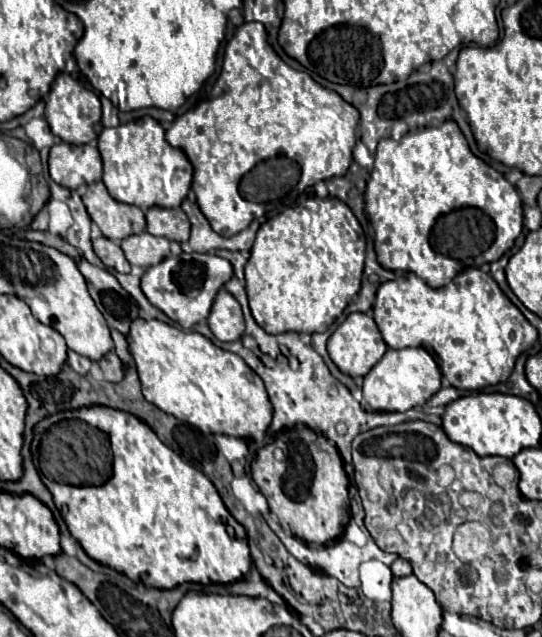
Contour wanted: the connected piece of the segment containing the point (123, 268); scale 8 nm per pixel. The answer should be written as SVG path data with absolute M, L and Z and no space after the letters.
M97 238L93 240L93 248L95 248L95 254L101 258L101 262L107 266L107 268L115 268L117 272L121 274L127 274L131 272L131 266L119 246L119 242L113 242L109 238Z

